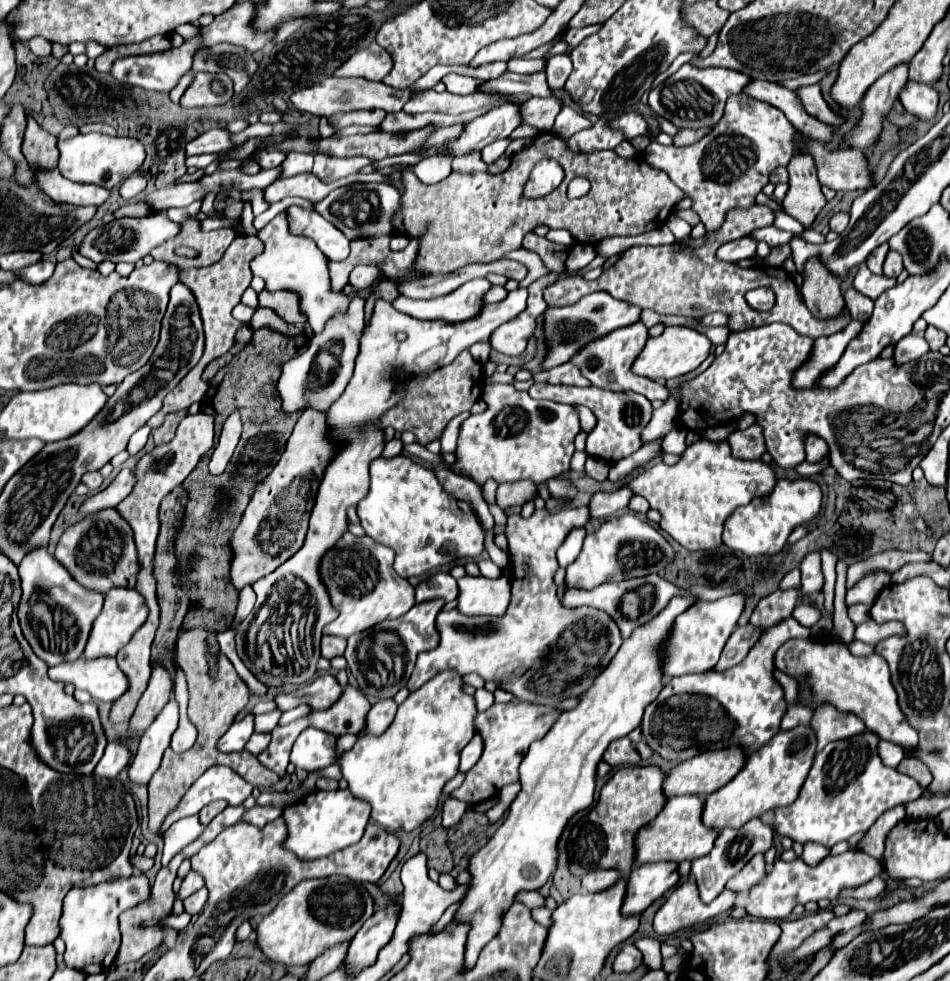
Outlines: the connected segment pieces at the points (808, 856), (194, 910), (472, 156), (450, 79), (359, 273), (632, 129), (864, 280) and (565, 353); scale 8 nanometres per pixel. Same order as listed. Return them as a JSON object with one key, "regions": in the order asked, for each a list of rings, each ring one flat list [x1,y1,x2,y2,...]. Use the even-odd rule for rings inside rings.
{"regions":[[[806,844,806,846,804,846,802,860,804,860,808,866,816,866,816,864,820,864,820,860,824,860,828,854,830,854,830,848,826,848,826,846,822,844]],[[206,888,194,892,192,896,186,898,186,900,184,900,184,910,186,910,188,914,198,914,198,912,204,908,204,904,206,904]],[[472,150,468,152,466,156,460,156,452,162,452,168,454,170,460,170,460,172,484,172,486,170,486,164,482,162,480,158,480,152,478,150]],[[448,74,448,76,444,76,442,82,444,82,446,90,452,94,470,94,470,92,475,92,484,81,476,78,464,78,458,74]],[[356,266,350,272,350,282,356,284,358,290,370,290,380,282,378,268,374,268,374,266]],[[628,112,622,118,616,118,614,124,618,124,618,128,622,128,622,132,626,132,628,140,634,136,648,136,650,142,656,142,656,134,652,134,648,130,648,122,638,112]],[[864,264,858,266,858,272,856,272,856,276,854,276,854,288,856,288,860,294,864,294,864,296,868,296,868,298,872,298,872,300,876,300,884,290,892,288,894,284,896,284,896,278,876,276,876,274,868,272,868,268,866,268]],[[608,292,588,294,572,306,546,308,542,318,544,318,544,340,548,344,548,350,546,350,546,358,542,362,542,370,550,370,554,366,566,364,590,342,594,342,598,338,604,338,606,334,610,334,618,328,624,328,624,326,630,326,630,324,638,322,640,312,642,310,638,306,614,300]]]}

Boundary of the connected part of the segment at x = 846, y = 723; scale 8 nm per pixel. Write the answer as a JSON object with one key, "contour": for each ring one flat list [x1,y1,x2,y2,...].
{"contour":[[818,708,818,712,814,712,814,716,812,716,810,726,814,728,814,732,818,736,818,752,830,742,846,740,846,738,858,736,866,730,862,720,858,720,856,716,850,716,850,714,834,712,834,708]]}

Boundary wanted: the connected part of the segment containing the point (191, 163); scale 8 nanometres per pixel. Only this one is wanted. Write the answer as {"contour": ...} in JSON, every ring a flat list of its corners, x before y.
{"contour":[[223,153,203,154,203,155,196,155,196,156,188,157,186,159,186,166,187,167,196,167,198,169,200,169,200,168,205,169,209,164,211,164,221,154,223,154]]}

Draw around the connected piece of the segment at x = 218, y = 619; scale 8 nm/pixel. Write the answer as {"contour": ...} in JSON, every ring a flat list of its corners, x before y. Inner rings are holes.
{"contour":[[270,328,254,330,252,342,210,380,210,392,214,392,212,408,216,412,216,438,222,430,224,420,232,412,240,412,244,432,232,454,230,464,220,476,212,476,208,472,210,454,206,454,206,458,200,460,198,468,194,468,194,472,184,480,184,488,188,490,188,504,184,526,176,538,176,556,180,564,180,574,190,574,188,578,196,584,192,596,200,598,202,604,200,608,190,610,186,614,184,622,188,628,224,630,226,624,230,626,230,622,234,620,238,606,238,590,234,590,230,582,230,538,234,528,238,526,238,516,244,514,246,504,254,494,256,484,264,480,278,462,278,456,284,452,292,428,302,414,284,412,282,400,276,390,276,382,282,372,280,366,292,356,292,350,282,342,302,342,302,338,274,334],[256,336,260,336,260,342,256,342]]}

